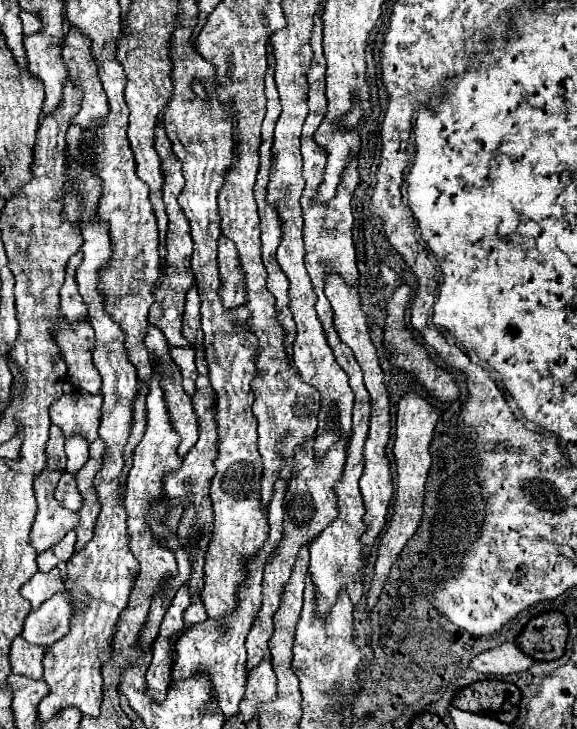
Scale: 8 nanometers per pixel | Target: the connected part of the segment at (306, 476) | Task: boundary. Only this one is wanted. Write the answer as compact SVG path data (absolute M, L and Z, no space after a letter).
M313 440L303 444L297 452L295 452L295 476L291 478L289 486L287 486L287 496L283 498L283 508L285 508L285 520L283 520L283 540L281 544L275 548L275 552L267 558L265 564L265 576L263 576L263 606L259 610L259 614L255 616L255 624L247 636L245 648L247 648L247 670L253 670L255 666L261 664L263 658L269 656L269 640L271 640L271 632L273 632L273 616L279 610L281 604L281 594L283 588L287 586L287 580L291 576L291 568L295 566L297 554L303 546L309 546L309 542L313 542L333 520L335 516L339 516L337 512L337 496L335 496L335 484L337 480L343 478L343 466L345 466L345 442L339 440L337 444L333 444L333 448L327 452L327 456L317 464L313 458Z

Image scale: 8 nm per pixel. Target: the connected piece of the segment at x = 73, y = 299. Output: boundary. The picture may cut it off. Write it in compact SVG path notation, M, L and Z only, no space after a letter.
M77 252L69 258L67 262L67 274L65 274L65 284L61 286L61 314L65 316L67 322L81 322L87 318L87 306L83 304L79 292L77 292L77 282L75 282L75 270L82 262L82 252Z

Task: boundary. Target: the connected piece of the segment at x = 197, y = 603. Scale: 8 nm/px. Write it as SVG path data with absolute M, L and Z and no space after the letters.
M195 598L195 600L193 600L193 604L191 604L191 608L187 608L187 614L185 614L185 626L207 620L207 616L205 616L205 614L207 614L207 612L205 612L205 608L203 608L201 600L199 600L199 598Z

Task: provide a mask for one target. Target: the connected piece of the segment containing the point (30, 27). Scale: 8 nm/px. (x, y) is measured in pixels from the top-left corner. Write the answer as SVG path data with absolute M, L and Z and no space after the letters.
M21 8L19 18L23 22L23 36L31 36L31 34L41 30L41 16L39 16L39 12L27 12L25 8Z

